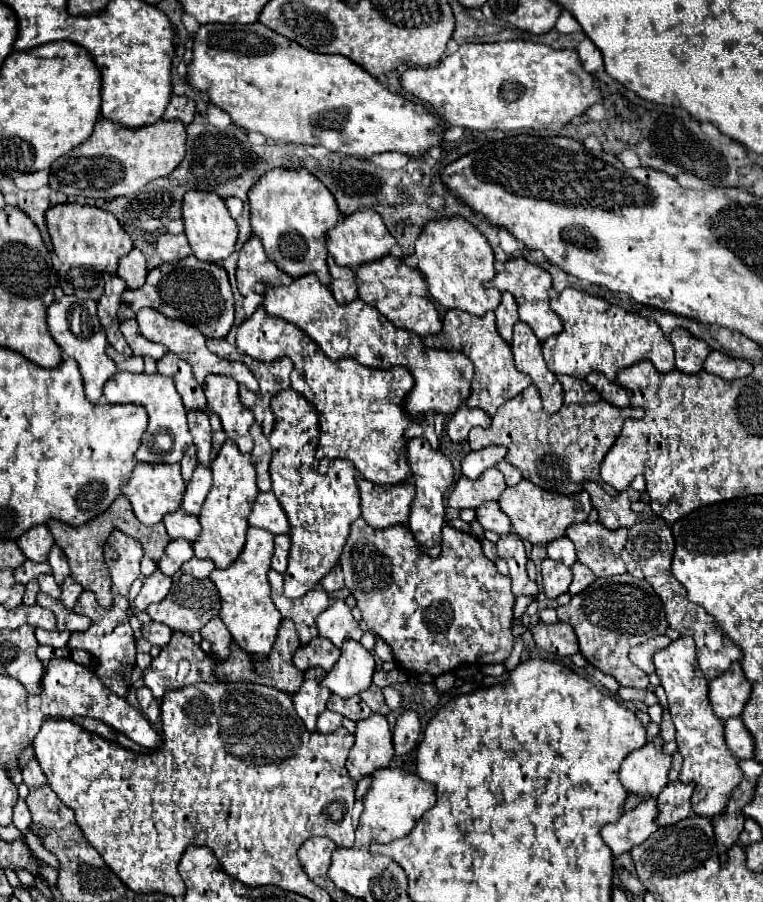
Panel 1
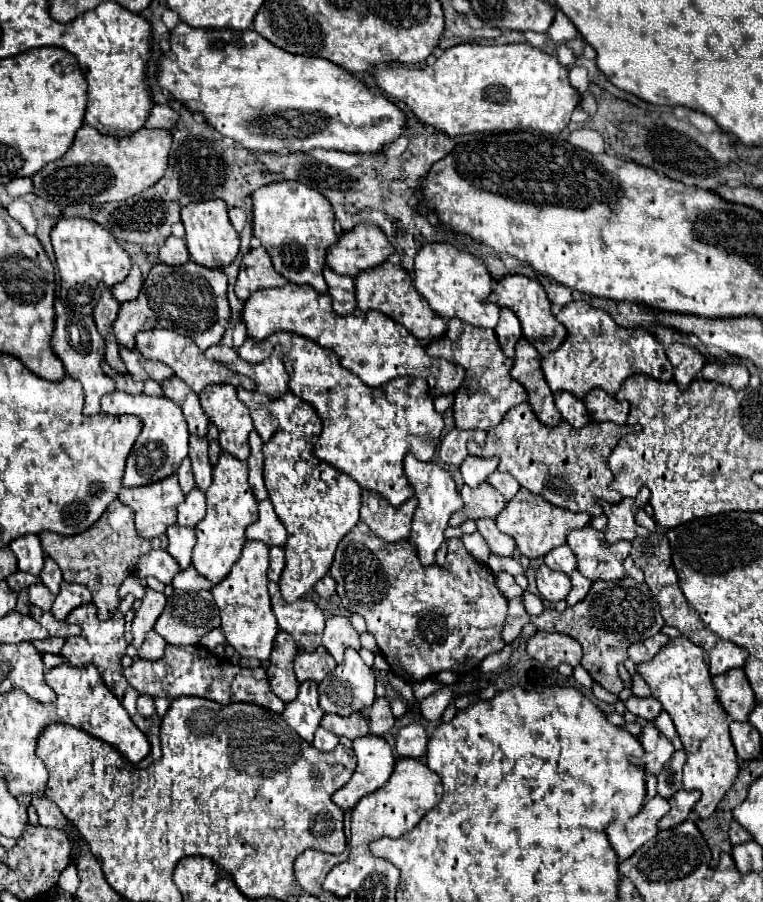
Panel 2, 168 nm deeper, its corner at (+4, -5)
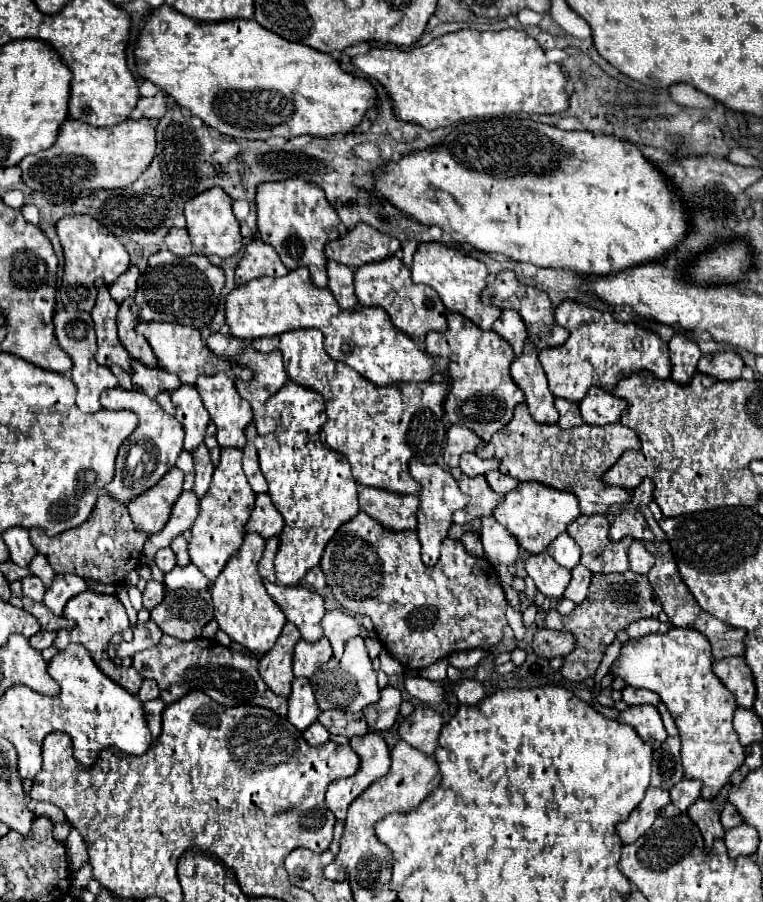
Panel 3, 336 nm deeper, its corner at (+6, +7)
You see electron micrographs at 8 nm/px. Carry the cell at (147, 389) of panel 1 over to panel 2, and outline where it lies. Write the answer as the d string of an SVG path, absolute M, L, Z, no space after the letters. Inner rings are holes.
M114 390L102 396L102 412L106 414L134 414L144 422L140 438L136 440L124 472L124 486L144 486L150 482L158 482L170 474L174 474L180 462L188 456L188 426L182 416L182 410L176 402L166 396L146 396L146 394L128 394L122 390ZM140 464L148 464L148 474L140 468Z

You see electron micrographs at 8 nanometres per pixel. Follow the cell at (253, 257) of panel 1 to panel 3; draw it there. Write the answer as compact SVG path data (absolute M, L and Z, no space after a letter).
M252 240L250 244L246 244L244 256L236 268L236 282L246 284L262 276L278 278L278 276L284 276L286 272L288 268L282 264L282 260L278 258L278 254L270 244L262 240Z

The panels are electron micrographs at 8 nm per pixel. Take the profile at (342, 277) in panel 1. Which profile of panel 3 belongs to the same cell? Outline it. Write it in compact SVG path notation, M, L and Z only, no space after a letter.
M328 260L328 290L334 294L336 302L340 304L340 308L350 310L358 304L356 294L354 294L354 284L352 284L352 270L348 266L336 264L332 260Z

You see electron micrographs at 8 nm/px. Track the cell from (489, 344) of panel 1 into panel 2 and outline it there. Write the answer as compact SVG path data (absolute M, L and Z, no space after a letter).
M452 318L448 322L448 332L444 338L430 344L434 350L430 356L434 358L446 358L450 362L460 364L466 370L466 382L454 396L454 420L456 428L470 430L490 430L500 424L502 416L512 408L518 406L528 398L526 388L510 376L512 360L506 358L500 350L500 344L496 340L496 334L492 328L478 328L472 324L466 324L458 318Z

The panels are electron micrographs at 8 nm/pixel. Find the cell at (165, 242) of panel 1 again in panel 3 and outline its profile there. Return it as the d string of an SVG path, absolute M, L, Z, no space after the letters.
M172 228L168 232L168 236L164 238L164 246L174 252L176 256L190 256L194 254L194 246L188 238L188 232L186 230L180 230L180 228Z

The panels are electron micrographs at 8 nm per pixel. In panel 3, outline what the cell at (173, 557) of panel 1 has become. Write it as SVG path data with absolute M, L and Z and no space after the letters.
M162 548L160 552L156 552L156 558L154 558L156 566L166 574L170 572L174 566L176 566L176 558L174 558L174 552L172 548Z

